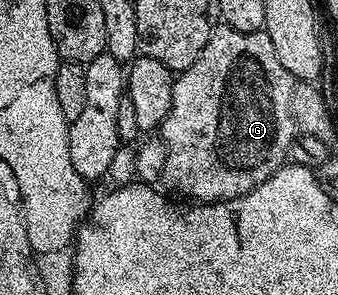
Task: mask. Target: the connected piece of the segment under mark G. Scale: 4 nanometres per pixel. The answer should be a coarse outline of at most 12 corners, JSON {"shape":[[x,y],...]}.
{"shape":[[213,28],[172,82],[163,179],[233,200],[284,167],[296,83]]}

